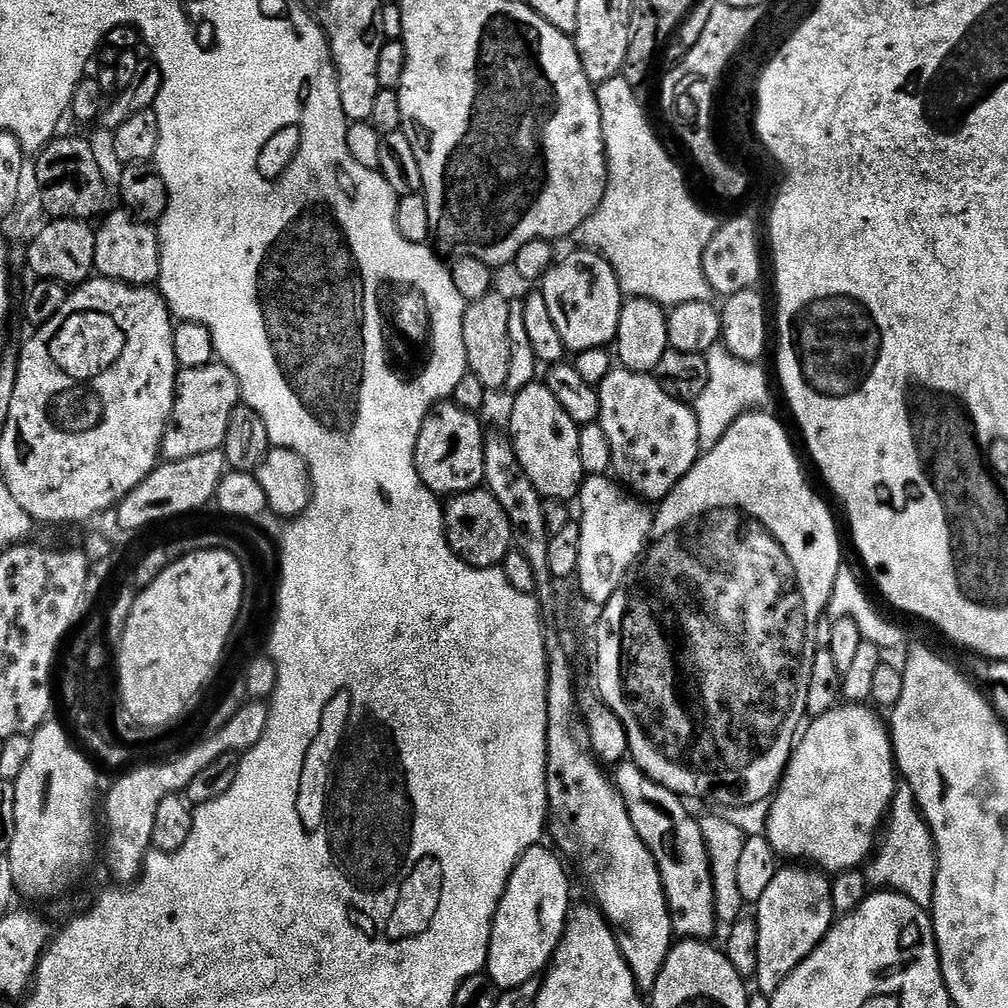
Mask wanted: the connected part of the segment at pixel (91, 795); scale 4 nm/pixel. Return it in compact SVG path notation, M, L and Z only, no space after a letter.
M45 723L32 733L30 762L26 762L14 782L16 825L14 843L10 845L7 858L14 869L17 893L32 900L52 900L74 887L96 852L98 800L96 804L93 761L75 743L68 741L69 733L63 723L52 723Z

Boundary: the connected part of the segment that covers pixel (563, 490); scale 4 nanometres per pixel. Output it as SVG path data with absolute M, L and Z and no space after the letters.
M533 382L527 384L520 392L515 393L512 404L512 428L510 427L510 435L512 437L512 445L518 454L518 462L522 462L522 470L526 470L526 474L530 478L530 482L534 482L534 486L539 490L541 496L550 500L562 500L572 502L580 495L580 485L583 483L586 473L582 470L582 458L578 458L578 434L581 425L574 422L574 418L570 418L570 414L566 414L566 410L562 410L562 405L558 403L558 398L554 398L554 394L550 394L547 383Z

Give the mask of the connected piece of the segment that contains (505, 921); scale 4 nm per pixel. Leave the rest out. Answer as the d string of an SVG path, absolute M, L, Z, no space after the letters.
M537 846L524 852L498 902L492 923L486 975L500 990L522 986L522 982L539 977L552 963L552 955L568 925L570 905L573 903L569 869L551 847L544 847Z

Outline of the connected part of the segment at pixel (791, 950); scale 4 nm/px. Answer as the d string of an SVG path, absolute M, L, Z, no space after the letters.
M808 866L788 867L792 868L777 869L754 913L759 926L758 970L754 982L758 984L757 991L769 998L824 940L836 916L830 899L831 881L821 871Z

